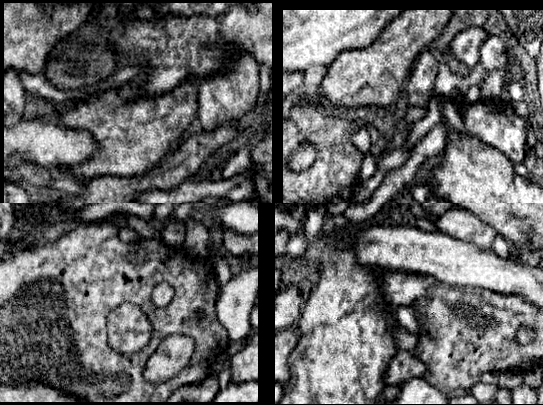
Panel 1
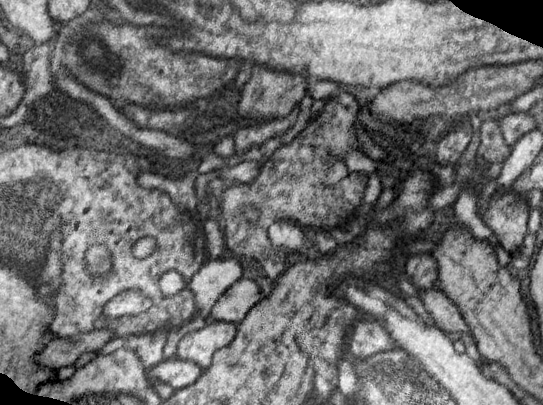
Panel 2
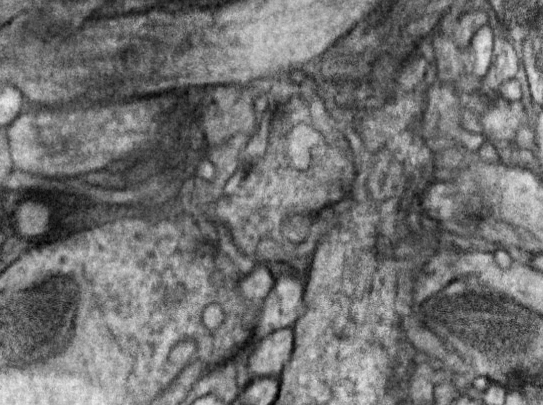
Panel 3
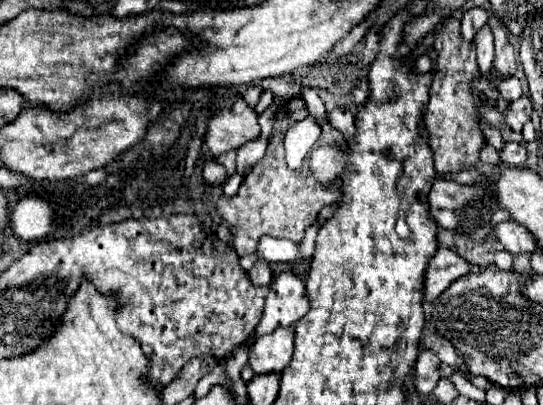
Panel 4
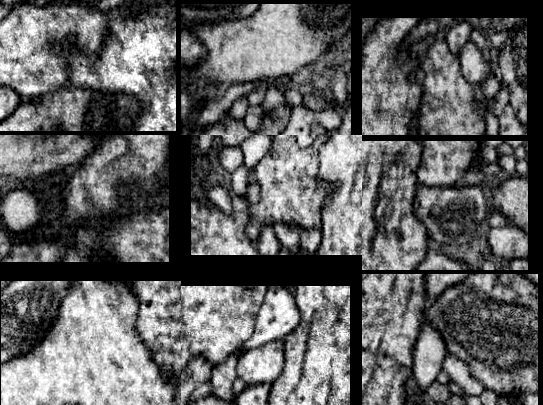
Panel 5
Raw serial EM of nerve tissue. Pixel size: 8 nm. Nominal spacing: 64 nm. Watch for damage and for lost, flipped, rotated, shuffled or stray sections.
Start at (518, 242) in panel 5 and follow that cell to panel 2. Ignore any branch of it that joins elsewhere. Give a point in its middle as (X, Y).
(441, 308)

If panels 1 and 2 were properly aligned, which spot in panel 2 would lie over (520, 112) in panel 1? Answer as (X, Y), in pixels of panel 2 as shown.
(529, 211)

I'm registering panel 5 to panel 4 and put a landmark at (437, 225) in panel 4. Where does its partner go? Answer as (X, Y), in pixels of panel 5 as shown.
(421, 231)

